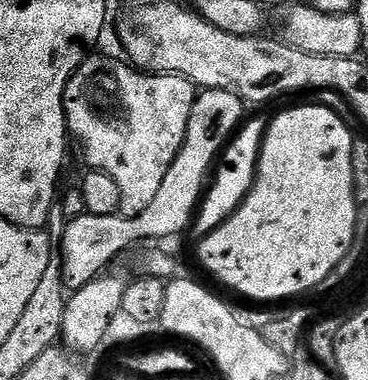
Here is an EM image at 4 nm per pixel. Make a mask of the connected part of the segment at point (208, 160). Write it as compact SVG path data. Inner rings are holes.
M223 89L200 91L189 114L185 142L173 166L169 166L165 182L161 182L161 187L157 189L157 198L149 202L149 206L140 216L112 218L87 212L82 214L83 216L73 217L64 226L63 237L57 240L57 259L63 275L63 285L74 290L84 288L91 280L98 280L110 269L107 267L138 240L167 240L170 236L181 235L182 232L184 235L197 215L209 173L216 163L215 155L224 151L225 145L236 135L244 119L243 107L244 101L234 92L226 92Z

